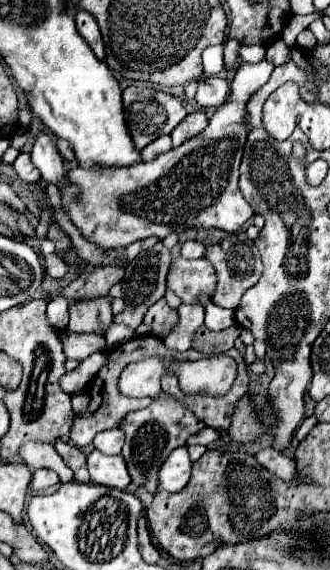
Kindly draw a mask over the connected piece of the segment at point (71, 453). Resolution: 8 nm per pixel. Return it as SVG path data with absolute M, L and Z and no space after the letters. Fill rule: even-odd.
M57 439L57 443L53 443L57 453L63 457L63 461L73 469L73 475L75 475L75 481L79 483L89 483L89 473L87 473L87 459L85 455L79 451L79 447L75 445L69 445L61 439Z

